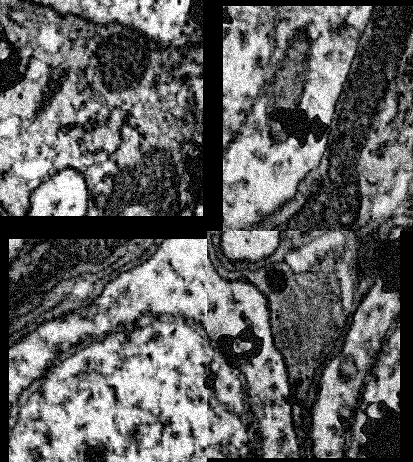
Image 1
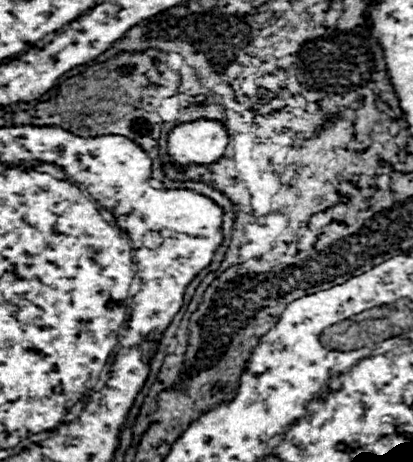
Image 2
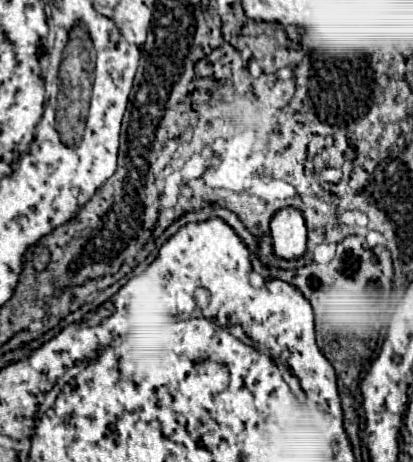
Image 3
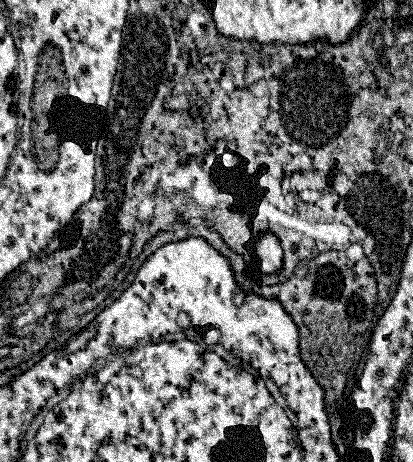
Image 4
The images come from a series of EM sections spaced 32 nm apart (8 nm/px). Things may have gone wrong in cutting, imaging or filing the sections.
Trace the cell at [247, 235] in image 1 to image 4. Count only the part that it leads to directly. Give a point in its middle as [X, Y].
[270, 255]

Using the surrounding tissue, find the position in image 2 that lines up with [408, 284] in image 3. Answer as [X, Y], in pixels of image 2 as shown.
[124, 34]

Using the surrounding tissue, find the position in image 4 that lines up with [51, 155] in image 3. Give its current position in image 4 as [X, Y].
[27, 185]

